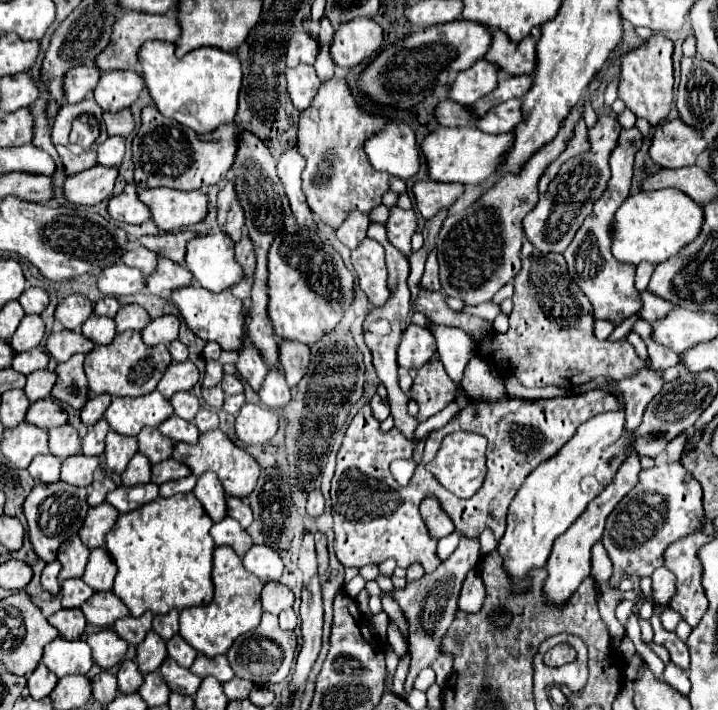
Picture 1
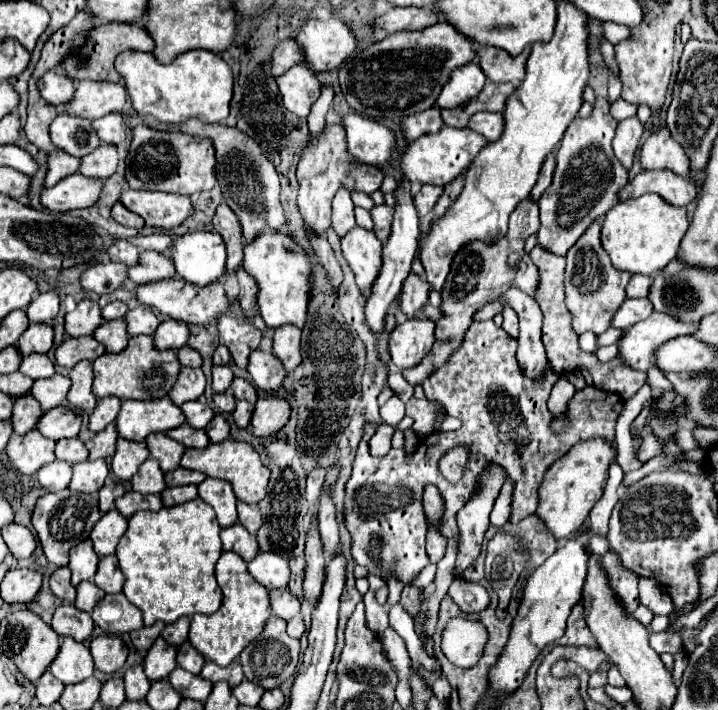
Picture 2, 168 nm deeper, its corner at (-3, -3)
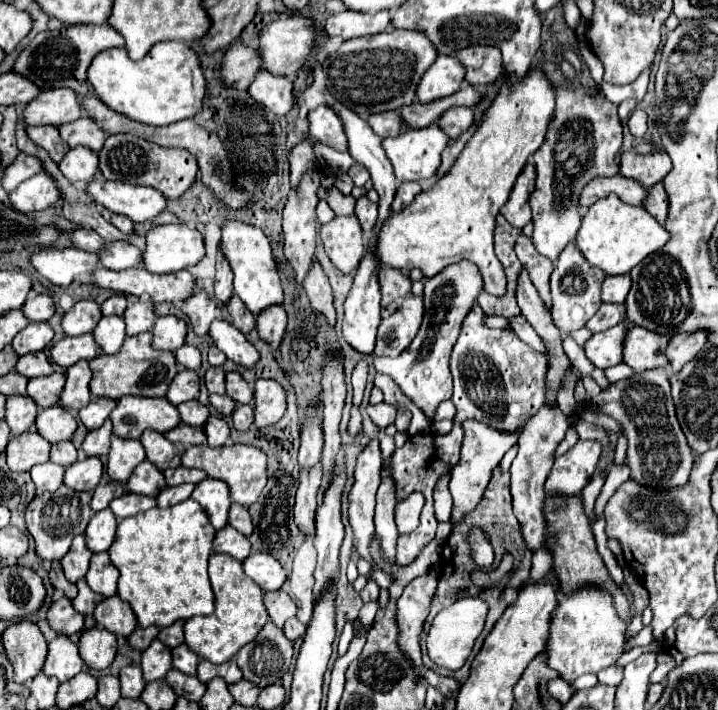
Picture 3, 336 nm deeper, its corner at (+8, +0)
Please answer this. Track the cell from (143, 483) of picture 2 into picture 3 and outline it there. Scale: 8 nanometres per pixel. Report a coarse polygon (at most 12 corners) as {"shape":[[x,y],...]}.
{"shape":[[141,461],[127,487],[131,493],[157,497],[167,487],[163,473]]}

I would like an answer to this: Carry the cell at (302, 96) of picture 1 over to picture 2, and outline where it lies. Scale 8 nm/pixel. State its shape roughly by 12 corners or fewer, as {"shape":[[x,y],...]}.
{"shape":[[306,64],[278,76],[284,106],[308,116],[320,82]]}

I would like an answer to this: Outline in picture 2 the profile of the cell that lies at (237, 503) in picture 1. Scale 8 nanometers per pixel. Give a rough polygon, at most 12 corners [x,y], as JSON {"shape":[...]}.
{"shape":[[238,502],[238,522],[250,534],[262,526],[258,506]]}

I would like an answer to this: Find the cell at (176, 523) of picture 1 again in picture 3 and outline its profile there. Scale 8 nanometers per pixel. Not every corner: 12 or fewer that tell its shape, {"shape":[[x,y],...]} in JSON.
{"shape":[[193,499],[119,521],[141,629],[213,613],[215,529]]}

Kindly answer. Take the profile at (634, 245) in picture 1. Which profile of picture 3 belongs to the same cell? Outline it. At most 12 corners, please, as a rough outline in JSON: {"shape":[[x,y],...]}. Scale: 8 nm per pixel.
{"shape":[[595,201],[575,245],[605,275],[669,241],[643,207]]}

